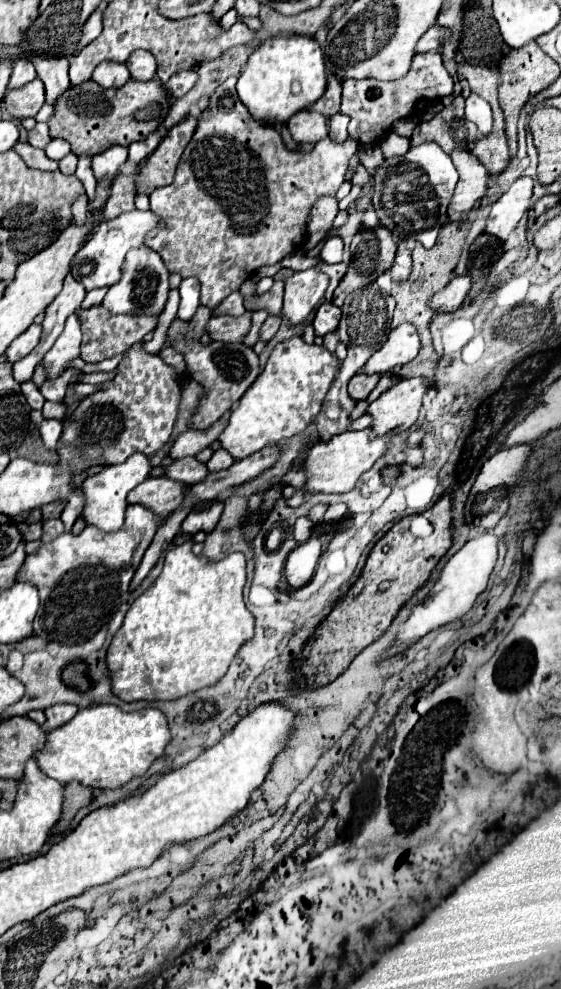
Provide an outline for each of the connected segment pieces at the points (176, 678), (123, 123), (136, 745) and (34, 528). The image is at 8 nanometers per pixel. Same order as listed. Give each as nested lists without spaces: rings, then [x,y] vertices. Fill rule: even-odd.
[[[185,542],[167,550],[159,578],[131,604],[123,626],[111,640],[107,666],[111,670],[113,694],[125,702],[177,700],[195,690],[213,686],[225,676],[239,648],[253,638],[255,618],[243,602],[243,586],[247,580],[245,556],[233,552],[223,560],[213,562],[195,556],[191,546],[193,542]]]
[[[155,78],[147,82],[131,80],[125,88],[103,90],[93,80],[87,80],[81,88],[71,88],[55,104],[55,116],[49,120],[51,136],[65,138],[71,142],[73,154],[101,154],[115,144],[129,146],[135,140],[145,138],[149,132],[155,132],[165,114],[171,108],[171,96],[165,84]]]
[[[99,704],[99,706],[79,710],[69,724],[63,724],[61,728],[55,728],[53,732],[49,732],[47,746],[41,748],[35,758],[39,768],[49,778],[55,778],[59,782],[67,784],[75,780],[89,788],[121,788],[133,776],[143,776],[149,770],[149,766],[163,756],[169,740],[171,740],[171,730],[161,710],[145,708],[139,712],[121,712],[113,704]]]
[[[35,522],[35,524],[19,524],[19,528],[21,528],[21,532],[23,532],[23,536],[25,536],[25,540],[27,542],[31,542],[31,540],[39,540],[41,538],[41,524],[39,522]]]

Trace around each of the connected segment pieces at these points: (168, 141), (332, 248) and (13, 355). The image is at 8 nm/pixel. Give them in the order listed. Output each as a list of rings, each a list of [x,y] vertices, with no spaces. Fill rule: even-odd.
[[[191,116],[175,124],[157,146],[157,150],[149,156],[145,168],[141,168],[141,188],[139,192],[151,194],[153,188],[165,186],[173,182],[179,158],[193,138],[193,130],[199,124],[199,116]]]
[[[331,236],[323,250],[319,252],[319,258],[327,264],[333,264],[333,262],[341,262],[343,260],[343,240],[339,236]]]
[[[31,324],[21,336],[17,336],[17,340],[13,340],[13,344],[7,348],[5,356],[9,362],[17,362],[21,358],[25,358],[37,344],[39,344],[39,338],[41,338],[41,332],[43,328],[39,324]]]

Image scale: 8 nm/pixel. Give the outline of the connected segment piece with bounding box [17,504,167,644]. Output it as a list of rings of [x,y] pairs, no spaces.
[[[131,504],[121,532],[103,532],[97,526],[85,526],[81,534],[65,532],[53,542],[41,544],[39,554],[29,554],[17,580],[29,582],[39,590],[41,608],[33,622],[35,634],[47,642],[57,640],[61,644],[95,636],[127,600],[129,582],[165,520],[167,516],[161,518],[143,504]]]

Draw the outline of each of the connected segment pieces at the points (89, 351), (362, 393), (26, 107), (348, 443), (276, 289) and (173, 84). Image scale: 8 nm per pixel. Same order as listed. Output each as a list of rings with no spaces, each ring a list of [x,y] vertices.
[[[93,306],[89,310],[79,310],[79,322],[83,328],[83,344],[81,358],[85,362],[103,362],[107,358],[123,354],[135,342],[141,342],[147,332],[155,330],[157,316],[109,316],[101,306]]]
[[[359,372],[359,374],[349,382],[349,396],[351,396],[355,402],[357,402],[357,400],[365,400],[365,398],[371,394],[371,390],[377,386],[377,382],[379,382],[379,376],[377,376],[377,374],[367,376],[367,374]]]
[[[35,78],[33,82],[29,82],[19,90],[5,94],[7,112],[19,120],[35,116],[43,104],[45,104],[45,88],[39,78]]]
[[[371,428],[359,430],[359,432],[343,432],[333,436],[329,442],[317,442],[307,458],[305,458],[305,472],[307,472],[307,484],[305,490],[315,492],[349,492],[355,488],[361,474],[365,474],[381,456],[387,454],[393,438],[397,432],[387,432],[385,436],[371,438]]]
[[[249,280],[239,288],[245,298],[245,308],[249,310],[265,310],[269,314],[281,314],[283,308],[283,282],[275,282],[271,290],[265,294],[255,294],[255,286],[249,286]]]
[[[181,70],[181,72],[173,74],[173,80],[167,82],[167,88],[171,90],[173,98],[181,98],[197,84],[197,80],[199,80],[197,70]]]

